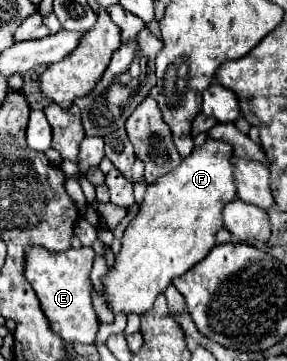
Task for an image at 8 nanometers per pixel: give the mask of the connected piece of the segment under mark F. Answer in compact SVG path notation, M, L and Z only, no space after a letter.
M207 139L169 175L147 185L143 205L123 235L121 251L103 277L103 297L111 313L145 315L171 279L181 277L199 263L215 245L215 233L223 227L221 211L235 199L231 147Z

